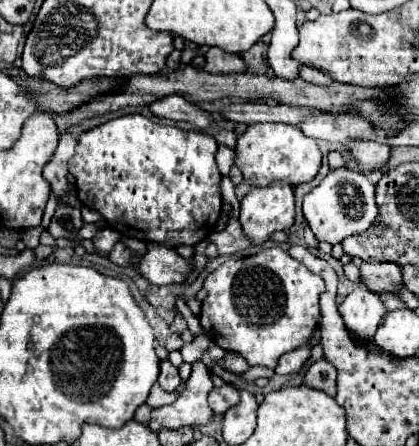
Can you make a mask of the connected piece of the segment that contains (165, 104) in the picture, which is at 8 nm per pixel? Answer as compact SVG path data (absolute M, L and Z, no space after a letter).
M168 95L164 99L150 103L150 111L156 117L164 117L172 121L188 121L188 123L198 125L200 129L204 129L206 125L212 125L212 117L206 111L196 109L194 103L182 99L180 95Z

